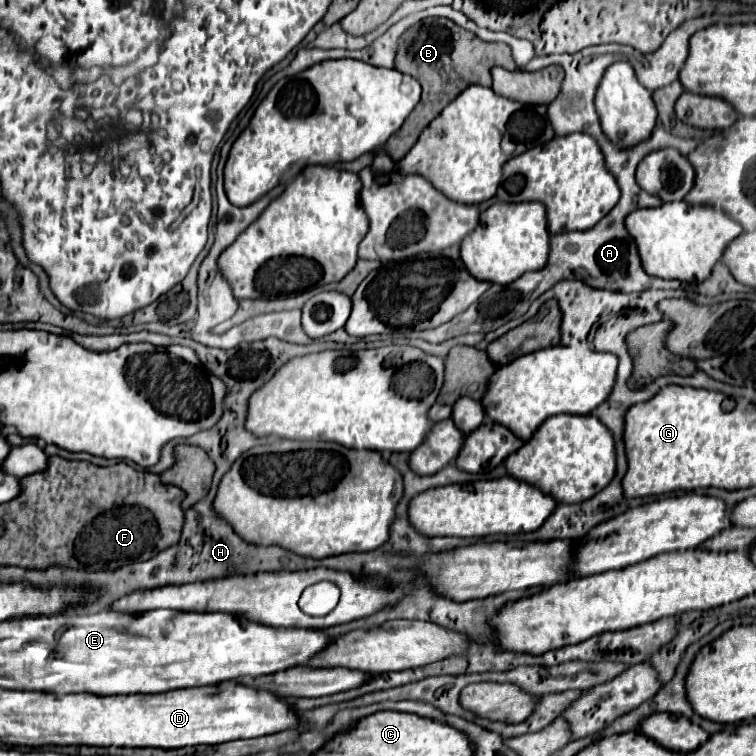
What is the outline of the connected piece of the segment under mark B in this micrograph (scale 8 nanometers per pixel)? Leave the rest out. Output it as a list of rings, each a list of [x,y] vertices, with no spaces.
[[[424,18],[424,22],[410,26],[402,34],[396,50],[396,70],[410,74],[422,84],[420,100],[434,100],[434,106],[440,108],[448,106],[470,84],[490,86],[490,68],[494,66],[516,70],[510,46],[484,42],[448,18]]]

